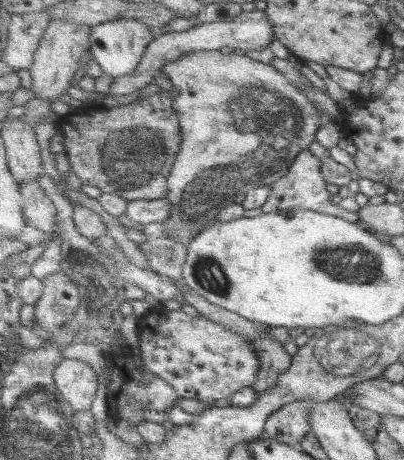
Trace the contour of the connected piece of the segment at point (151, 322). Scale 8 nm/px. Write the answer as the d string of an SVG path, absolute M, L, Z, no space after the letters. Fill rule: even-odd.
M156 304L140 319L140 348L142 358L148 368L164 377L180 396L198 400L208 407L214 407L218 400L230 398L243 388L254 387L259 379L263 360L257 346L243 334L226 328L223 324L210 320L206 315L191 316L179 310L170 310L164 304Z

